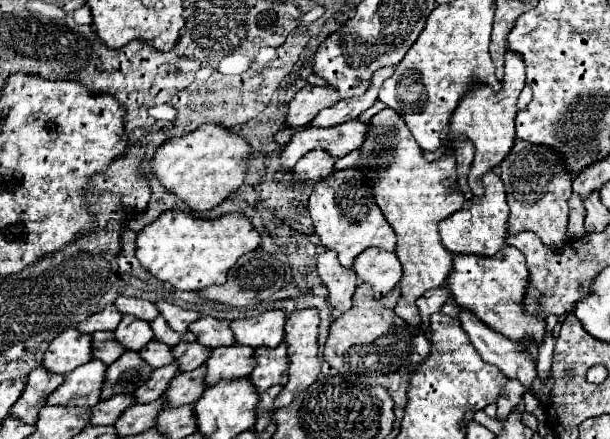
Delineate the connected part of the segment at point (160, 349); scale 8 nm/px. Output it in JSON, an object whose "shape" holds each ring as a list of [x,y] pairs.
{"shape":[[[151,340],[149,344],[145,344],[145,348],[141,348],[139,354],[153,368],[161,368],[161,366],[167,366],[167,364],[175,362],[171,346],[165,346],[165,344],[157,342],[157,340]]]}

